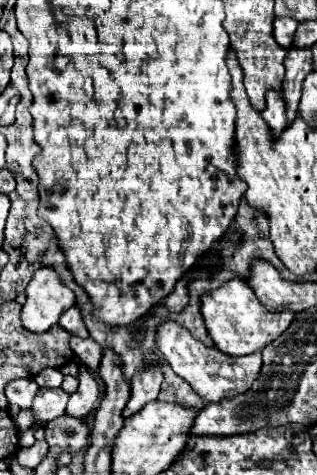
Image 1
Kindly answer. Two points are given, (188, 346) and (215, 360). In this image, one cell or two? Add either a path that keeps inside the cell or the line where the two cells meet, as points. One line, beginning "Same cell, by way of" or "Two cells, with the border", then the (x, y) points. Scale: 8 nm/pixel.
Same cell, by way of (201, 356)

